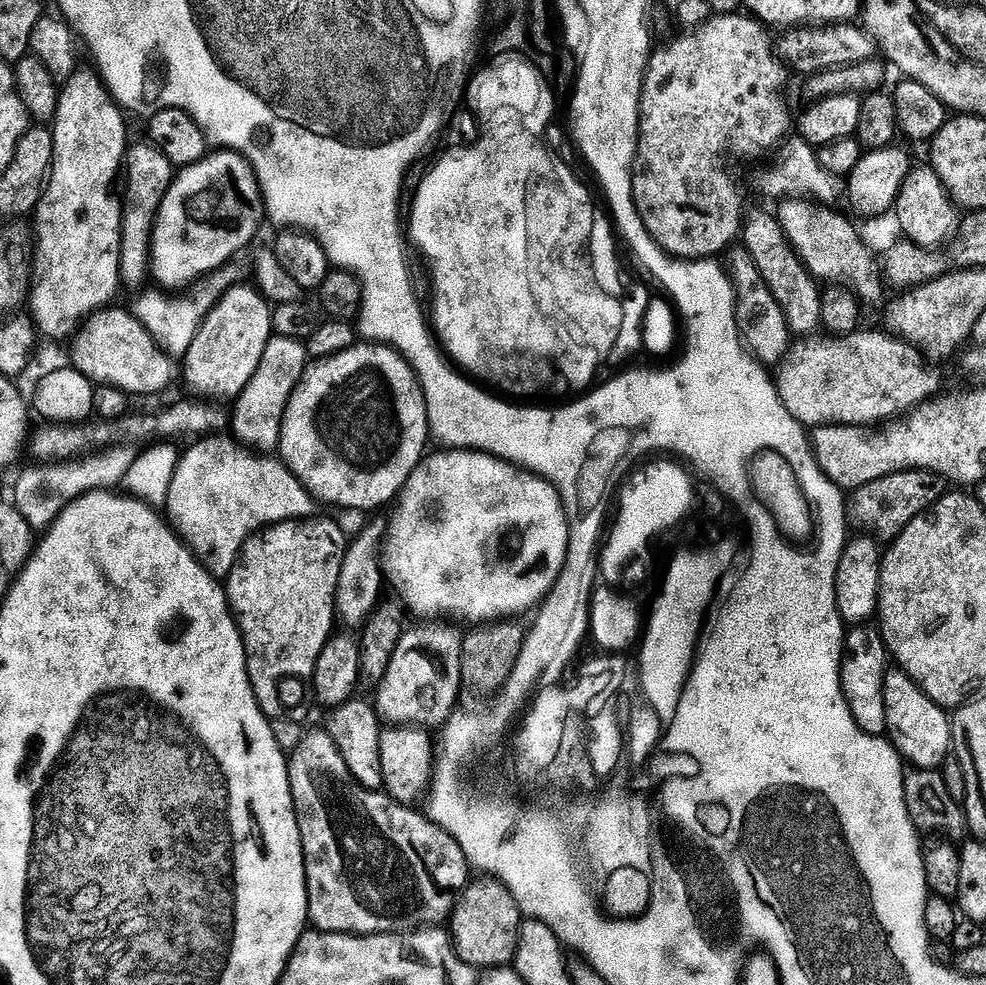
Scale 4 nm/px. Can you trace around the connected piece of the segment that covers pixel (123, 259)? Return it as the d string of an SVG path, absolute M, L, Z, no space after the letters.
M150 142L133 143L126 153L124 196L122 195L122 226L120 227L120 282L125 289L145 287L150 280L152 262L152 231L158 210L174 179L174 165Z

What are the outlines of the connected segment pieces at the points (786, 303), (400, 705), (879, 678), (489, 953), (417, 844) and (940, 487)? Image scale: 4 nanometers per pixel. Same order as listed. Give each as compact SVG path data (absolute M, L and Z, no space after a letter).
M768 211L756 212L749 220L747 217L742 224L742 242L743 240L744 248L760 275L759 283L769 288L770 294L781 306L789 331L800 338L811 337L821 327L822 288L816 277L808 271L808 267L801 262L799 254L792 249L792 244L775 215Z
M452 628L405 631L394 650L394 658L390 658L386 678L374 692L374 707L381 721L392 726L415 726L425 730L442 727L451 718L456 699L462 693L461 643L461 633Z
M872 626L849 627L844 638L844 660L840 663L840 689L850 706L850 714L854 714L854 722L871 736L884 736L888 732L884 679L889 671L888 647L879 631Z
M498 878L473 879L460 893L455 908L450 917L450 935L454 945L454 951L462 962L466 962L474 969L502 968L511 965L516 959L516 947L520 941L520 926L522 913L508 889Z
M363 787L360 789L360 800L363 800L364 806L375 817L380 828L408 853L409 859L418 866L424 866L425 871L433 875L436 881L443 884L466 884L469 881L468 874L472 872L472 868L460 844L425 813L420 814L416 812L417 809L398 803L392 796L380 790Z
M899 472L886 478L878 478L878 482L870 482L866 486L855 489L850 500L850 520L856 524L861 533L880 542L891 542L902 534L902 530L918 514L940 501L946 491L946 484L941 477L932 472Z

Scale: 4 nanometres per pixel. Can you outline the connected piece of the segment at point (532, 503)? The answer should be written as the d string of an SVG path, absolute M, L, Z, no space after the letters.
M440 450L425 455L404 483L382 540L382 572L416 616L453 616L470 626L531 613L548 597L568 557L570 516L548 480L487 452Z

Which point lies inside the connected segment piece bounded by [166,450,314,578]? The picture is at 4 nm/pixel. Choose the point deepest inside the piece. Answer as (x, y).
(214, 506)

